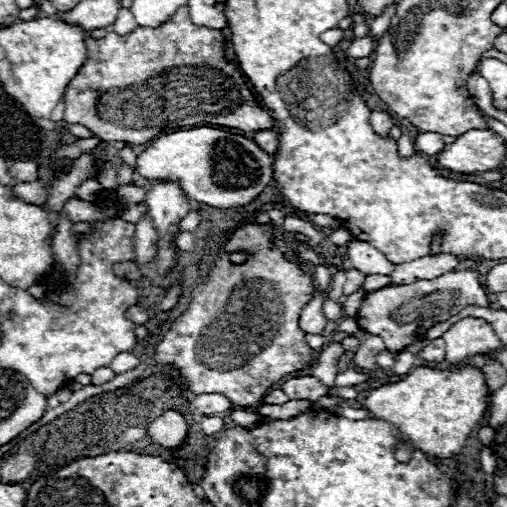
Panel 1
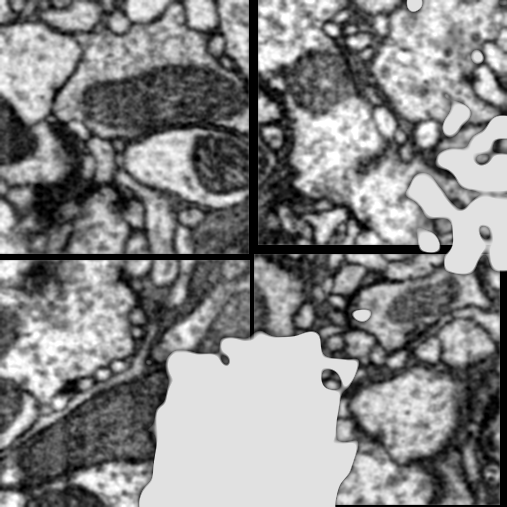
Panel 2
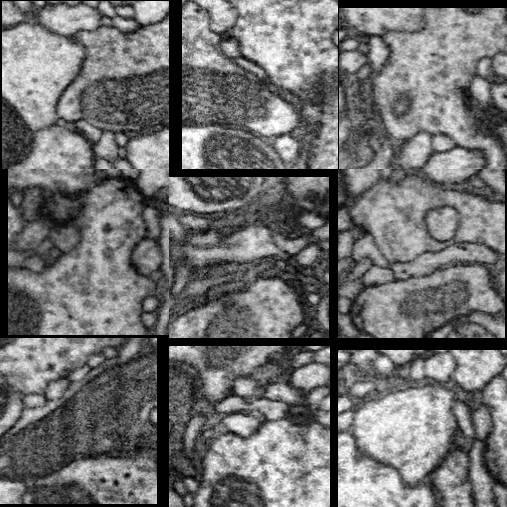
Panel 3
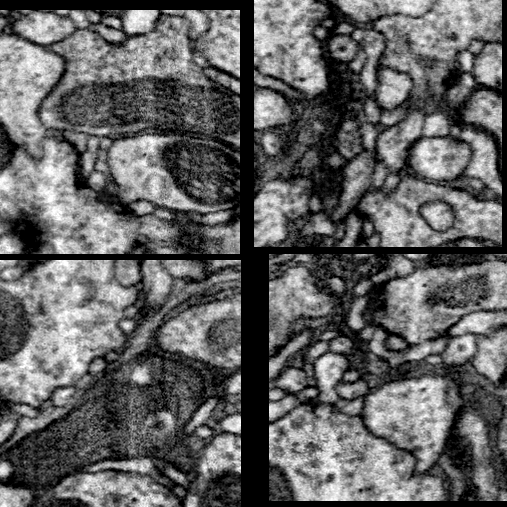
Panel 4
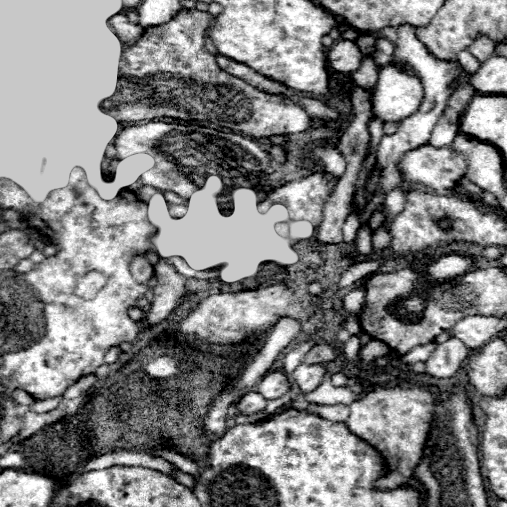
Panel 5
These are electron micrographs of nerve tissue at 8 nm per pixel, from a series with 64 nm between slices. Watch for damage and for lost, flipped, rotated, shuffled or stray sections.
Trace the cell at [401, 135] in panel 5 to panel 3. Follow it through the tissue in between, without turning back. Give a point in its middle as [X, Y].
[415, 155]

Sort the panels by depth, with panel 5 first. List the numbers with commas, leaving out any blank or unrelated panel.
5, 4, 3, 2, 1

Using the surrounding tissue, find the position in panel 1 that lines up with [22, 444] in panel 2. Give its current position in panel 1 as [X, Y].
[26, 438]

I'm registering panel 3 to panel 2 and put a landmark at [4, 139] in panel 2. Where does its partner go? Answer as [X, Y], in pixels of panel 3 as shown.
[10, 140]

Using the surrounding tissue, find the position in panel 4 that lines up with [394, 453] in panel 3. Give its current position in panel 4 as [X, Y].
[410, 435]

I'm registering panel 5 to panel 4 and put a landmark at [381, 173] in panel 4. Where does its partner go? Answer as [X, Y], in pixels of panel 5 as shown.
[387, 180]

